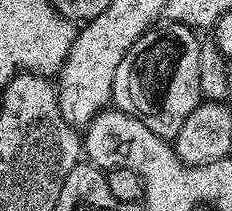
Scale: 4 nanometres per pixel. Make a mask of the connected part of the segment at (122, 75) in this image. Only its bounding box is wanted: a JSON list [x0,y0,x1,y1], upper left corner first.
[114,22,203,141]

